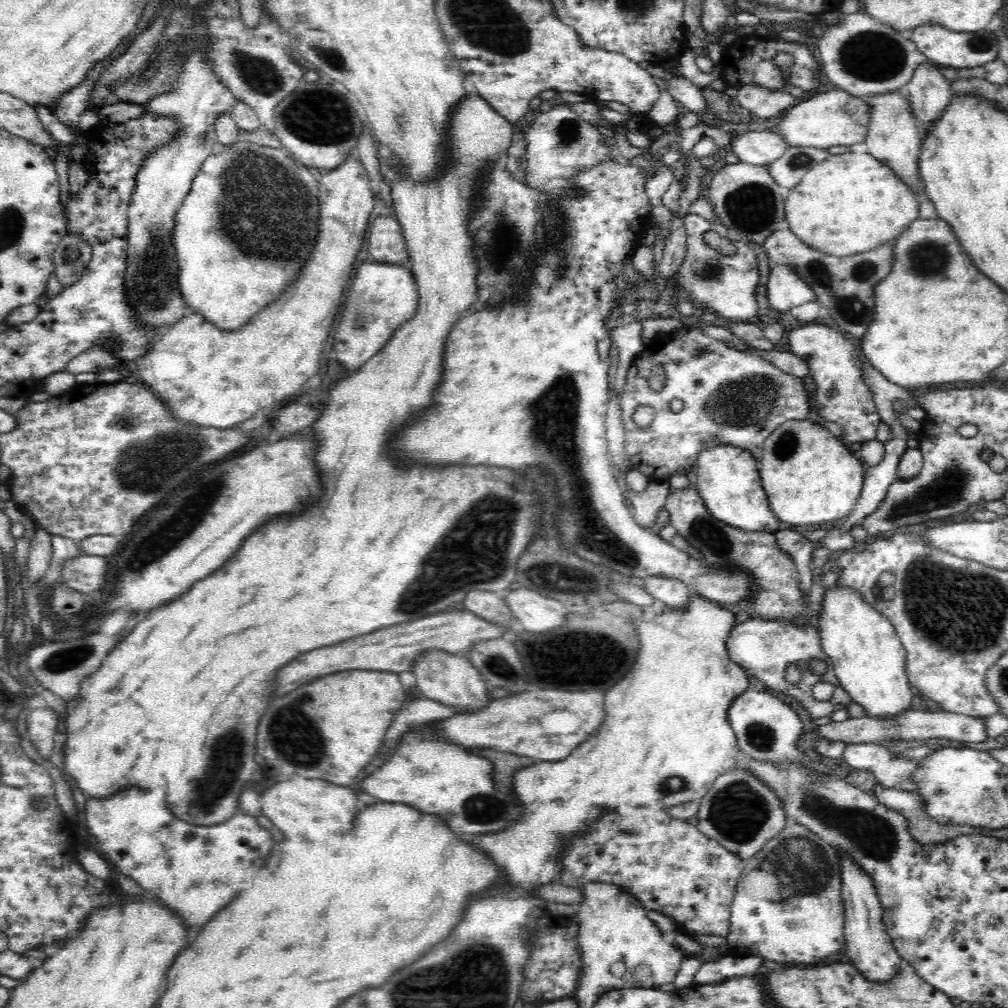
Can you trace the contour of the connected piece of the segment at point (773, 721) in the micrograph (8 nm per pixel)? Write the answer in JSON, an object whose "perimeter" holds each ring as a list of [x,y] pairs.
{"perimeter":[[[753,688],[736,696],[736,700],[732,700],[732,704],[730,704],[728,718],[740,750],[746,752],[753,760],[763,760],[763,762],[772,764],[782,764],[789,760],[789,762],[797,762],[797,764],[807,766],[817,772],[831,773],[831,770],[828,771],[825,765],[810,759],[806,752],[798,750],[796,742],[804,734],[802,720],[788,704],[767,691],[757,691],[756,688]]]}

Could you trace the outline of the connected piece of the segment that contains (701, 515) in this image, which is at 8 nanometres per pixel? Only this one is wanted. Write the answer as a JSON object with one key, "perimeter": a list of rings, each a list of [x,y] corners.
{"perimeter":[[[695,487],[671,490],[664,509],[668,509],[671,525],[701,553],[708,565],[722,569],[746,571],[752,577],[752,600],[744,600],[749,618],[792,621],[807,604],[796,580],[795,560],[776,542],[775,535],[766,531],[744,531],[712,516]]]}

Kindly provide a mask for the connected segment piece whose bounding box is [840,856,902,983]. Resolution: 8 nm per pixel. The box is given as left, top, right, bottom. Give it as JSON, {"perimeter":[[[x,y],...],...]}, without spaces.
{"perimeter":[[[847,856],[841,858],[842,864],[842,901],[844,902],[844,938],[846,956],[867,979],[874,983],[887,983],[896,978],[902,958],[896,952],[893,942],[886,932],[882,920],[883,909],[875,890],[874,880],[865,874],[861,867]]]}

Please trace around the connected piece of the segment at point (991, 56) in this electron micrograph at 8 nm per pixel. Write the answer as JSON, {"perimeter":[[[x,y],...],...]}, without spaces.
{"perimeter":[[[926,23],[912,29],[907,35],[918,50],[938,66],[966,69],[998,60],[998,37],[987,28],[976,32],[956,32],[939,24]]]}

